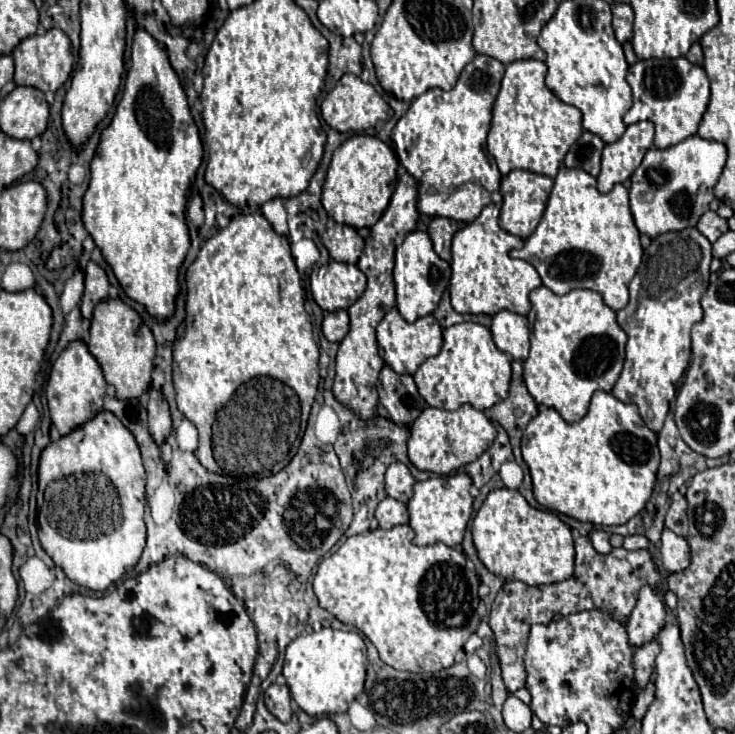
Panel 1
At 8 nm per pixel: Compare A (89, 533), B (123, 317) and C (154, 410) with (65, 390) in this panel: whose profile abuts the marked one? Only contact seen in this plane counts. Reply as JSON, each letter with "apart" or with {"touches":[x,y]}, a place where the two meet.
{"A":{"touches":[83,423]},"B":{"touches":[97,362]},"C":"apart"}

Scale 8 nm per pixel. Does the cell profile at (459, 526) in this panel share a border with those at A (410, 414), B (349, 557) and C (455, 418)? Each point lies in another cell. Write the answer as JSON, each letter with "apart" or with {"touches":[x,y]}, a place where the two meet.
{"A":"apart","B":{"touches":[427,544]},"C":{"touches":[446,474]}}

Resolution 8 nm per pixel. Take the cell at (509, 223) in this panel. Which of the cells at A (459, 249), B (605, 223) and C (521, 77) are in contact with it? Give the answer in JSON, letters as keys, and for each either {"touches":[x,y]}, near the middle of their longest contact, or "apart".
{"A":{"touches":[506,230]},"B":{"touches":[543,211]},"C":{"touches":[529,170]}}

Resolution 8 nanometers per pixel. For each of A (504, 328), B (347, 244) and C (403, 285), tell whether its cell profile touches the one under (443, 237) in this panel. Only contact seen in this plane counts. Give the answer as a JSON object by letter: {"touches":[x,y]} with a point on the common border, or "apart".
{"A":"apart","B":"apart","C":{"touches":[435,250]}}

